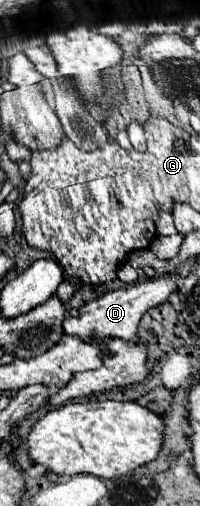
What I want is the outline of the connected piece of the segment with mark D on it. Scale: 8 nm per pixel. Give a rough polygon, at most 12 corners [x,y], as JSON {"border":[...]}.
{"border":[[177,274],[105,292],[63,320],[83,342],[137,336],[141,316],[167,302]]}

